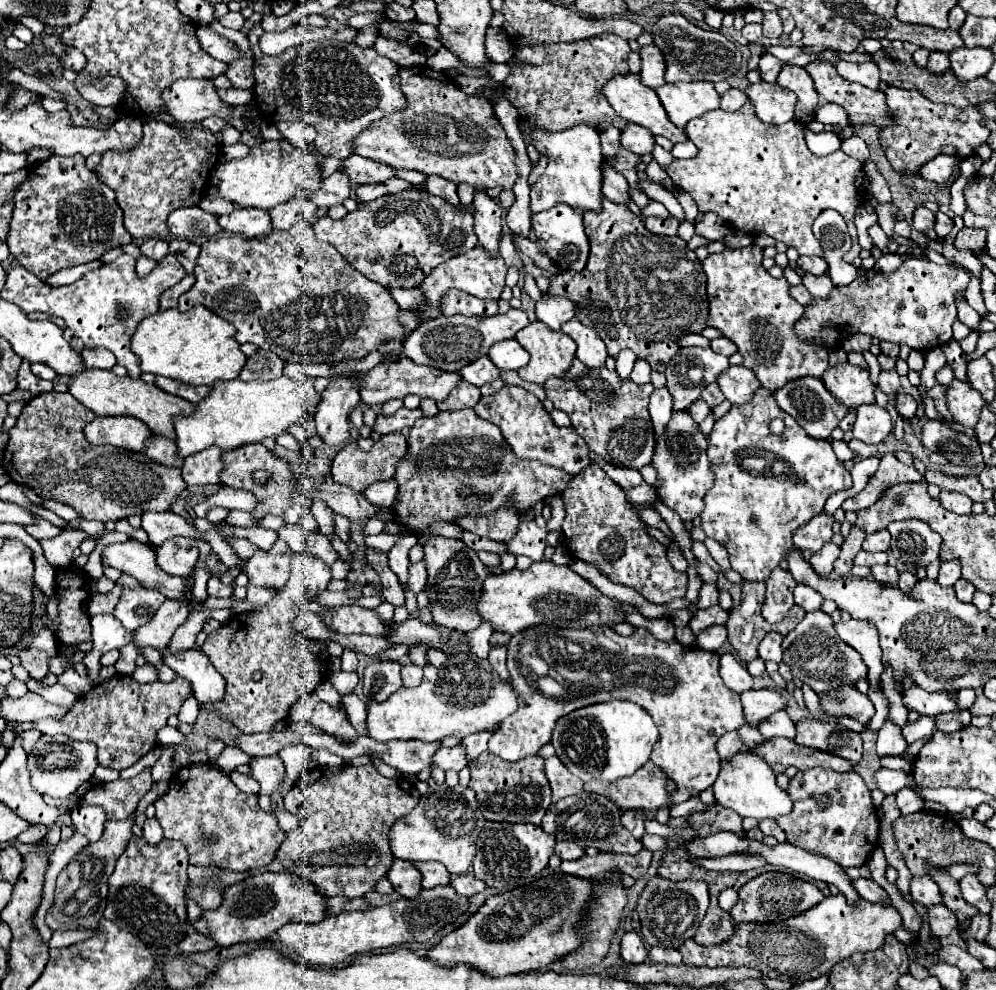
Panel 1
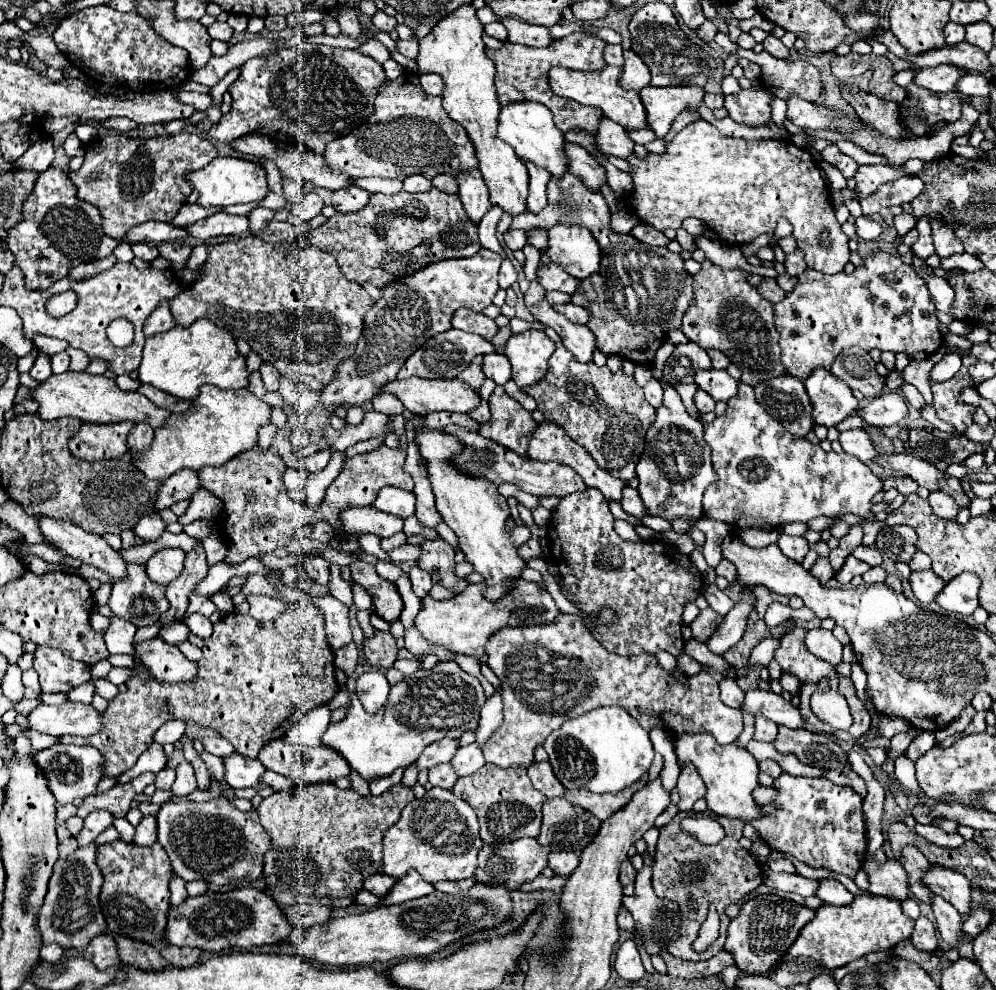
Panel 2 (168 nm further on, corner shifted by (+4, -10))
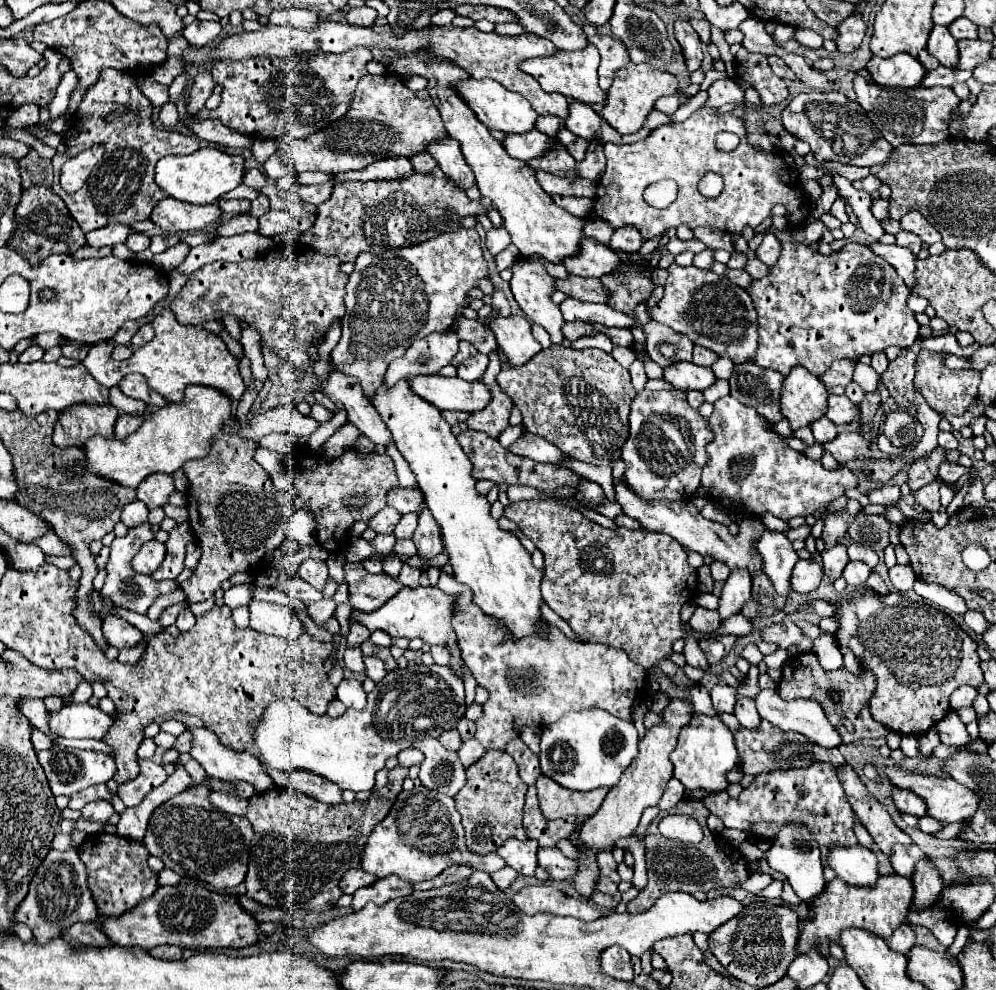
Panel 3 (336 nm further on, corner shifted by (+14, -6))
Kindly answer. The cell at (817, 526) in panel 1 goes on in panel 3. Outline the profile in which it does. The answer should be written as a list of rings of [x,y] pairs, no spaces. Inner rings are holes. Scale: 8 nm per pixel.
[[[764,532],[758,540],[758,552],[762,556],[764,572],[770,576],[778,594],[788,596],[790,588],[790,574],[794,564],[798,562],[798,554],[792,548],[792,542],[782,532]]]

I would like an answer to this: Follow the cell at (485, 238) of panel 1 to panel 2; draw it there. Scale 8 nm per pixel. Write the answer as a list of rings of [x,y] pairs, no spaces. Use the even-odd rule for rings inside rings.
[[[464,172],[460,176],[456,176],[458,180],[458,196],[464,204],[464,210],[468,214],[468,218],[474,224],[480,224],[482,216],[492,208],[490,200],[488,200],[488,188],[480,176],[480,172]]]

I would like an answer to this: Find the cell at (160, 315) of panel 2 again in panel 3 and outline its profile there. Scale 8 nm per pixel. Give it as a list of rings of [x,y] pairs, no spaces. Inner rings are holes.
[[[146,324],[146,326],[142,326],[142,328],[134,334],[134,338],[132,338],[132,346],[134,346],[134,348],[144,346],[146,342],[152,340],[152,336],[154,336],[154,330],[152,330],[150,324]]]

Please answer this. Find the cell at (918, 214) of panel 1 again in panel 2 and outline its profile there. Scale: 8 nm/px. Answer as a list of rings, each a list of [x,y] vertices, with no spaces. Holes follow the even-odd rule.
[[[900,214],[894,218],[894,228],[898,230],[898,236],[906,236],[912,228],[916,228],[916,218],[912,214]]]

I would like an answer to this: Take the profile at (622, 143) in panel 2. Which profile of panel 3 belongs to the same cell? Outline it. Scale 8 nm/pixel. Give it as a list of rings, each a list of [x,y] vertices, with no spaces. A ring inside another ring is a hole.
[[[578,102],[570,104],[570,114],[564,120],[564,126],[572,134],[586,140],[594,140],[594,134],[596,136],[600,134],[600,124],[602,124],[602,118],[592,110],[592,106],[578,104]]]

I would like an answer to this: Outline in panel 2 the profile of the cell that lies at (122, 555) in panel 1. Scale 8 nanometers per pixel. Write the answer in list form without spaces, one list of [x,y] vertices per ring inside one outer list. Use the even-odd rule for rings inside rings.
[[[46,516],[38,518],[38,522],[44,538],[48,542],[54,542],[68,556],[100,568],[104,574],[110,576],[112,582],[122,580],[126,576],[128,562],[122,558],[120,550],[114,550],[112,546],[108,546],[108,542],[102,536],[84,532],[76,524],[46,518]]]

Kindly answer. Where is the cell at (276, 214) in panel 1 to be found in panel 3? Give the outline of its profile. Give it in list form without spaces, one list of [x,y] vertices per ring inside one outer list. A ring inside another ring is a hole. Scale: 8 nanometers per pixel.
[[[222,198],[222,200],[218,202],[218,206],[222,208],[222,212],[248,214],[248,210],[250,210],[250,200],[226,200],[226,198]]]

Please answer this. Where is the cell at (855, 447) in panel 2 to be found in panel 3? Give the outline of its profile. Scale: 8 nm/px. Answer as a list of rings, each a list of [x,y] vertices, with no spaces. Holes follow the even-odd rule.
[[[826,416],[818,418],[816,422],[812,422],[810,430],[812,430],[816,442],[828,442],[828,440],[832,440],[836,436],[836,426],[830,424],[830,420]]]

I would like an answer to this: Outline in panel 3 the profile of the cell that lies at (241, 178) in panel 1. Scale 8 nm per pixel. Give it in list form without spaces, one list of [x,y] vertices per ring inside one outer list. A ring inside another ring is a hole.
[[[200,148],[188,156],[164,156],[156,164],[156,184],[170,196],[190,204],[214,204],[220,196],[242,184],[244,158],[220,152],[218,148]]]

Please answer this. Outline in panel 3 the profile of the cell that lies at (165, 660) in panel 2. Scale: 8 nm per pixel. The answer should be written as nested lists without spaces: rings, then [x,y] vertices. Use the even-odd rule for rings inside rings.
[[[114,614],[102,618],[102,632],[104,632],[106,642],[116,648],[136,646],[144,638],[144,634],[138,628],[134,628],[124,618],[114,616]]]

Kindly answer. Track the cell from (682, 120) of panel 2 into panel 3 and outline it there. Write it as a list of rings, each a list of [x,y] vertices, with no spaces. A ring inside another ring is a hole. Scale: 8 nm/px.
[[[724,78],[724,80],[716,80],[710,88],[708,88],[708,102],[704,106],[714,106],[720,108],[724,104],[742,104],[744,102],[744,92],[740,90],[740,86],[732,80],[732,78]]]

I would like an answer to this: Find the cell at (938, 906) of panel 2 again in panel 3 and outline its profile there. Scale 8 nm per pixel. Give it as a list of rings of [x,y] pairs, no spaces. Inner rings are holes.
[[[932,858],[920,860],[914,866],[914,906],[920,910],[926,910],[936,900],[936,894],[944,890],[942,874]]]

